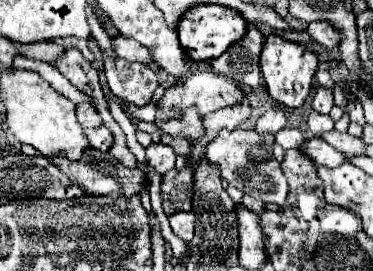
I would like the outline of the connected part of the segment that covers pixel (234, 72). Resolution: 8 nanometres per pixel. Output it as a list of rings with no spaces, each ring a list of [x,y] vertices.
[[[250,24],[246,38],[242,38],[240,42],[230,46],[230,50],[226,50],[222,56],[210,62],[212,70],[242,86],[258,88],[262,82],[262,72],[260,72],[262,46],[264,46],[262,32],[254,24]]]

